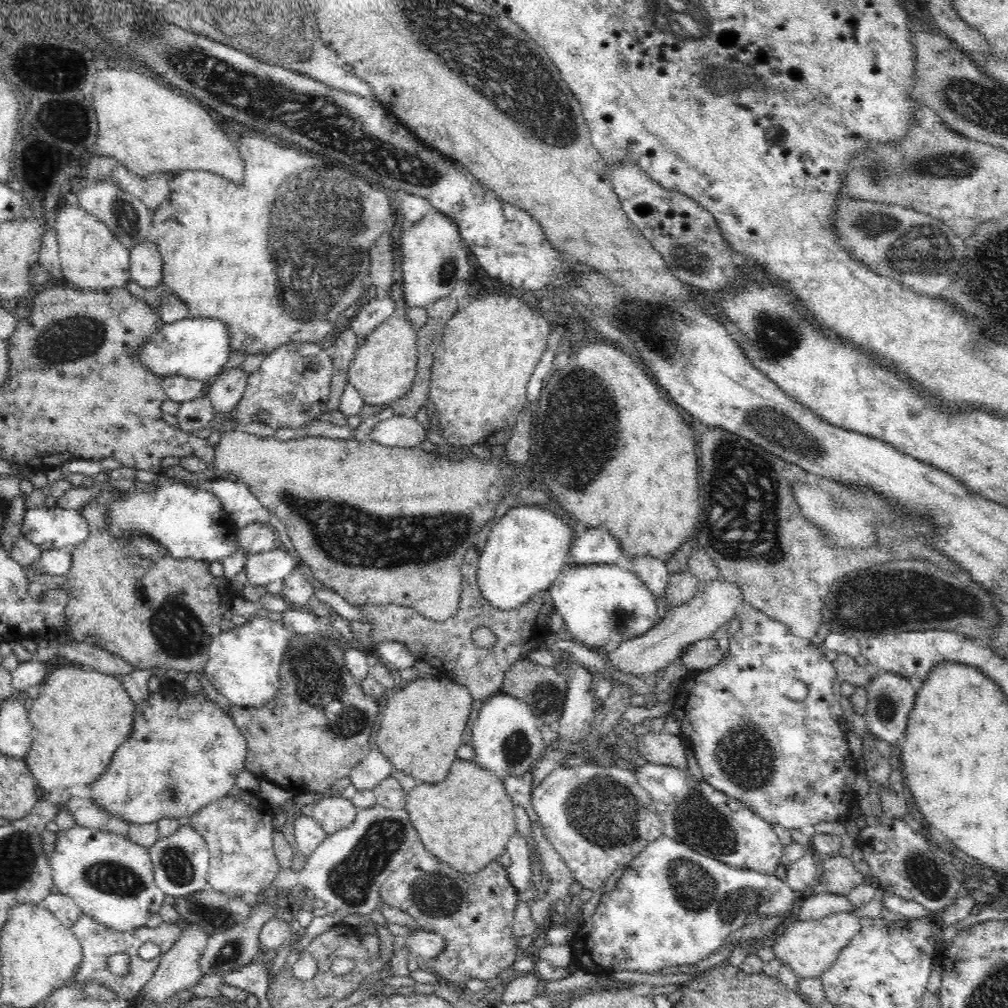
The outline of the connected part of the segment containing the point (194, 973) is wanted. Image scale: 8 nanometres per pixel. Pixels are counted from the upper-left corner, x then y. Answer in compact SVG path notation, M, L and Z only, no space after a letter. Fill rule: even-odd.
M180 922L182 925L181 935L176 939L172 948L161 958L160 964L154 976L142 986L139 997L150 999L156 1006L165 1003L168 998L172 998L180 990L188 990L192 985L198 983L204 976L199 967L199 958L206 948L208 938L211 934L204 931L198 923Z

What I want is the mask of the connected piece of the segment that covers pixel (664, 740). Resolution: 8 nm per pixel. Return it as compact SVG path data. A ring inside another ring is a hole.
M668 732L636 735L636 749L647 762L670 765L687 771L686 746L680 737Z

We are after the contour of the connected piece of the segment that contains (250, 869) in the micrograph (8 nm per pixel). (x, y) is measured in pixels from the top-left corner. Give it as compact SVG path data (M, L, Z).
M241 792L239 795L226 795L220 800L215 800L189 817L189 824L200 836L204 837L209 848L208 888L233 894L233 896L253 897L273 884L278 873L282 870L274 851L274 839L272 839L276 832L272 823L276 812L277 810L272 809L257 793Z

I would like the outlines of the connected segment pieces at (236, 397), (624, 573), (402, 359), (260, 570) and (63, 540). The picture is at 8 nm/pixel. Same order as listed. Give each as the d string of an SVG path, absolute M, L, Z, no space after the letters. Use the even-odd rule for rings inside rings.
M240 365L216 376L207 397L211 400L213 411L217 416L230 414L237 409L237 404L246 391L248 377L249 375L242 371Z
M577 564L563 565L561 576L548 591L552 597L553 609L565 621L565 629L573 634L573 640L586 647L601 647L610 642L624 643L642 637L658 624L661 610L657 607L655 595L645 583L632 571L622 570L615 564Z
M392 315L378 328L374 328L366 336L365 342L356 349L349 368L349 383L356 388L366 404L393 405L413 387L418 372L417 362L416 330L406 316Z
M282 547L259 552L246 553L245 570L248 584L266 587L277 580L286 579L294 570L297 556Z
M48 502L26 510L21 535L43 551L70 549L89 539L89 528L80 509L58 507Z

